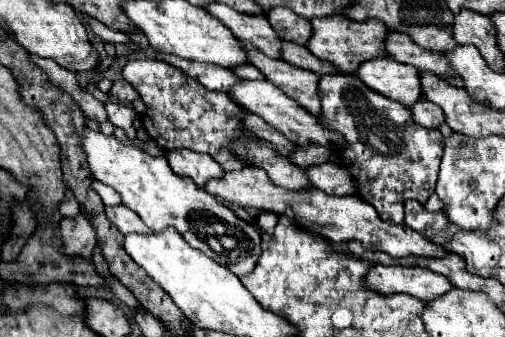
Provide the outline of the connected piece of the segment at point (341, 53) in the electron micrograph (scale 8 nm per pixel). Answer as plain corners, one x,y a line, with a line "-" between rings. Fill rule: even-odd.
325,17
325,19
311,19
313,25
313,37
307,43
307,49
317,55
319,59
325,59
339,67
341,73
355,73
361,63
375,59
375,57
387,57
385,39
389,35
389,29
379,19
369,19
365,23
357,23
347,17

